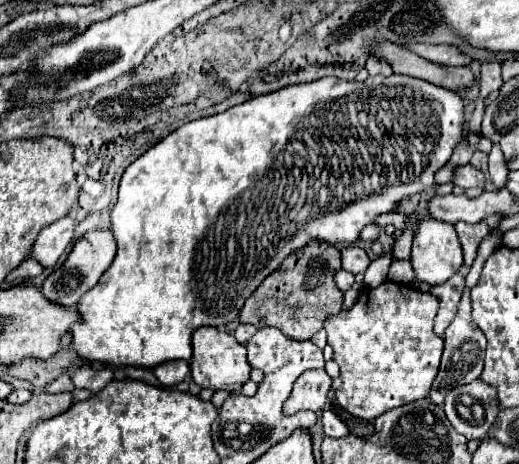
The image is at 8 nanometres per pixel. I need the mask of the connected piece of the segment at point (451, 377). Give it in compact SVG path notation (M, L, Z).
M465 289L463 297L461 297L461 303L459 303L459 311L457 311L457 317L453 319L453 323L447 327L445 331L445 351L443 351L443 357L441 357L441 367L439 367L439 373L437 373L437 379L433 381L433 387L431 387L431 401L433 403L443 403L445 395L453 389L453 387L459 387L459 385L465 385L465 383L471 383L473 379L477 379L483 371L483 359L485 359L485 335L473 325L471 321L471 299L469 299L469 289Z

